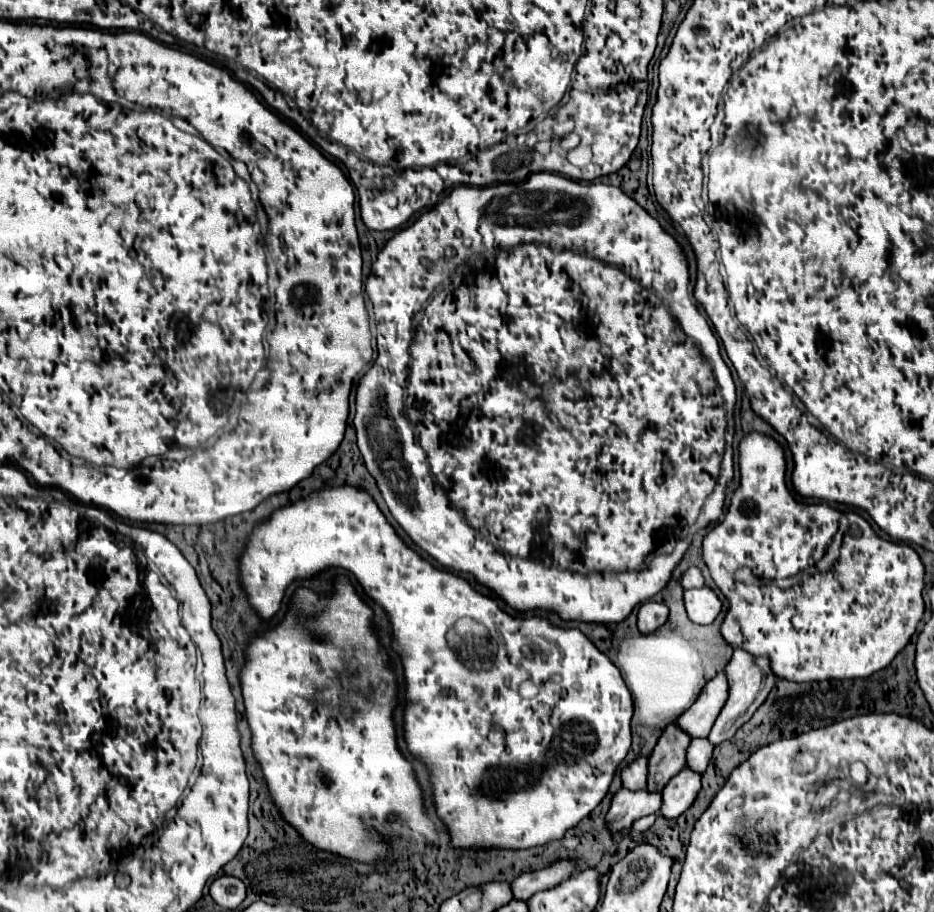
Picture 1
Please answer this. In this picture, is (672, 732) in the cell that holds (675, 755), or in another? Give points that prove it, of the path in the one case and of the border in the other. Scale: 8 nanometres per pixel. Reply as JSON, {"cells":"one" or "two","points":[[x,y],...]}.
{"cells":"one","points":[[674,744]]}

